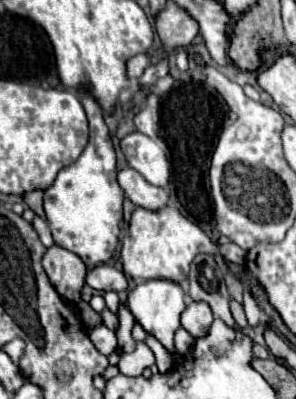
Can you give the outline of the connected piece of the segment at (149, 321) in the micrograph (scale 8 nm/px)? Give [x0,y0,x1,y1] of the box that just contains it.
[127,278,187,360]

